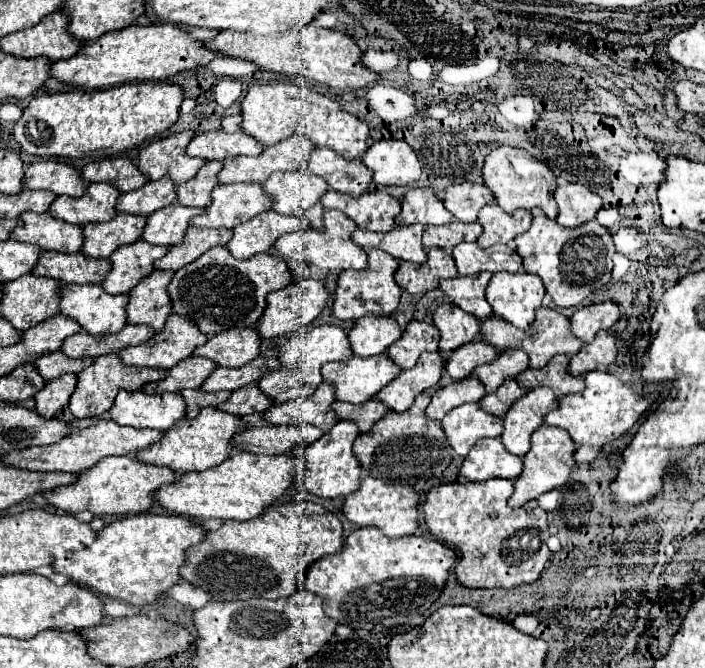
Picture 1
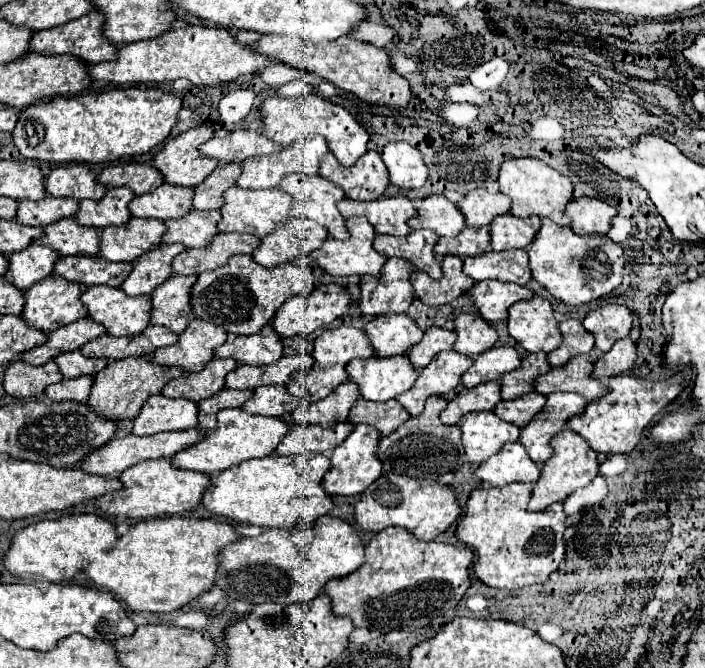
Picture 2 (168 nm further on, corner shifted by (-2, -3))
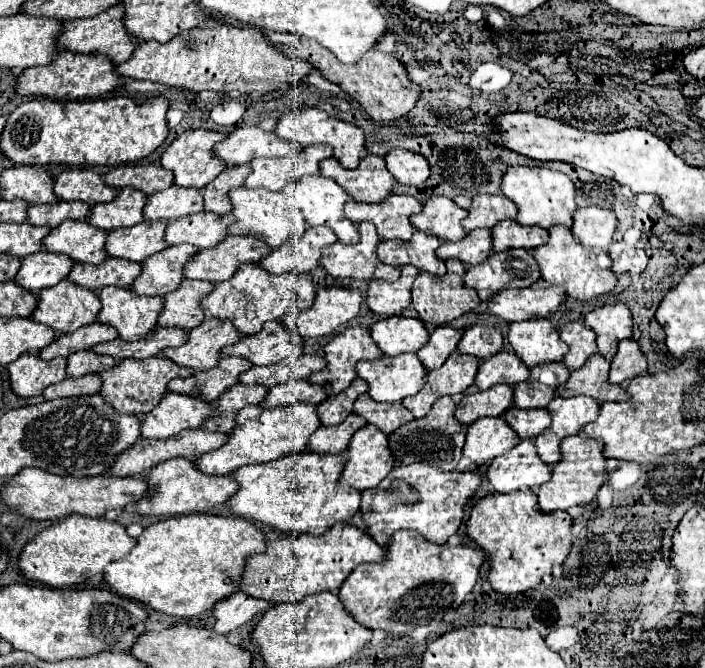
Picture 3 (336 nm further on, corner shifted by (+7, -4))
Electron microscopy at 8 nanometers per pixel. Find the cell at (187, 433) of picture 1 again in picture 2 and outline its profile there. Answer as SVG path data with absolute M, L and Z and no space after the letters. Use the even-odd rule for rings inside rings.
M242 408L220 410L216 414L216 420L218 420L216 428L214 430L208 430L200 442L192 444L190 448L184 448L184 450L176 452L170 458L172 466L186 468L186 470L194 470L194 472L204 472L204 474L222 472L226 468L238 466L244 460L270 456L274 452L274 448L278 446L278 442L288 432L288 424L282 422L280 418L272 418L272 416L252 416L252 414L246 414Z

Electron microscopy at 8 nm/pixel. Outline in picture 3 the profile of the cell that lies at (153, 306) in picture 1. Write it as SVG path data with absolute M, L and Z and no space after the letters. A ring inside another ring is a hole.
M185 279L179 291L165 295L165 307L159 315L161 327L179 327L179 329L195 329L203 323L205 313L201 309L201 301L213 291L213 283L209 281L193 281Z

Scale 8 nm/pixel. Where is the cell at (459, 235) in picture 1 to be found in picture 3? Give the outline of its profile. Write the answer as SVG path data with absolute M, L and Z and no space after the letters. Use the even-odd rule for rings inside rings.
M473 229L465 239L451 243L445 241L441 243L437 255L439 259L447 261L447 259L459 259L467 265L477 265L483 263L491 251L493 251L493 243L491 243L491 229Z

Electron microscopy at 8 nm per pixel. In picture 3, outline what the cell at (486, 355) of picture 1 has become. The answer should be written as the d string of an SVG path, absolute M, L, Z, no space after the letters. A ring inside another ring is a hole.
M499 353L487 361L481 361L475 385L479 389L489 389L499 383L517 385L529 379L529 367L513 353Z

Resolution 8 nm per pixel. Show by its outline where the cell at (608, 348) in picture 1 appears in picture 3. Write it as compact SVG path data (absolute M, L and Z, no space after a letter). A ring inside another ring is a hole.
M625 339L619 343L619 351L611 365L611 383L627 383L633 377L647 371L647 359L635 339Z

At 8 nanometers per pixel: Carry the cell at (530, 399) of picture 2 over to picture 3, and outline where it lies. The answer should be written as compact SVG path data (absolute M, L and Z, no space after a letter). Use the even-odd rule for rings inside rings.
M511 407L511 411L507 411L507 415L503 417L519 433L521 439L535 439L551 425L551 415L547 409L523 411L519 407Z

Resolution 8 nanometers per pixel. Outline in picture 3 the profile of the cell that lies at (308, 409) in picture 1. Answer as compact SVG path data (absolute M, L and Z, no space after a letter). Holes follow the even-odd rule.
M355 379L355 383L351 383L351 387L347 391L343 391L335 397L329 397L323 405L317 405L317 413L319 413L323 427L343 423L345 417L349 413L353 413L355 399L363 393L367 393L367 383L363 379Z

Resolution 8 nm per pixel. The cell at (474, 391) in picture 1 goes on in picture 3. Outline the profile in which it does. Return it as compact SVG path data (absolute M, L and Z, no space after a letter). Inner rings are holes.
M499 385L491 387L491 391L465 395L457 405L455 417L459 419L459 423L469 425L481 417L501 417L509 407L513 407L513 387Z

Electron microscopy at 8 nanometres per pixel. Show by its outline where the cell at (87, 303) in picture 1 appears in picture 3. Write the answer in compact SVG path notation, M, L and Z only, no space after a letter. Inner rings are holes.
M103 287L97 295L103 305L97 319L115 327L121 339L139 341L157 327L163 297L143 297L121 287Z

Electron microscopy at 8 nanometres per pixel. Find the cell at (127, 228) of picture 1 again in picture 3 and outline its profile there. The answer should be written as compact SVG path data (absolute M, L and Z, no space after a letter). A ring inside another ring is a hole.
M143 221L129 229L115 229L109 233L107 253L109 257L143 263L147 257L167 247L165 227L167 221Z

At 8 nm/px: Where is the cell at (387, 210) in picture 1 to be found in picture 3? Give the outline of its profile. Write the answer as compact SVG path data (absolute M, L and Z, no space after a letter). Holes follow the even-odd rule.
M389 195L385 201L377 205L349 201L345 207L347 219L353 223L371 221L381 239L411 239L415 233L415 227L411 225L409 217L419 213L423 209L423 203L417 201L411 195Z

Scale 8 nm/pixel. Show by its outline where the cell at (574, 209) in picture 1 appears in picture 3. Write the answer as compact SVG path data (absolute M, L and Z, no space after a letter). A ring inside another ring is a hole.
M585 207L577 209L573 215L573 237L587 247L609 249L613 243L613 233L617 227L617 217L613 211L599 209L599 207Z

